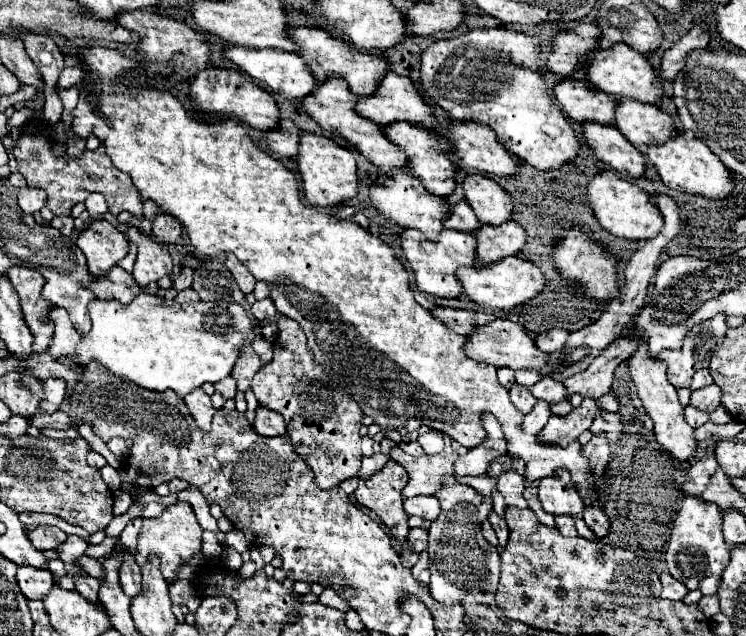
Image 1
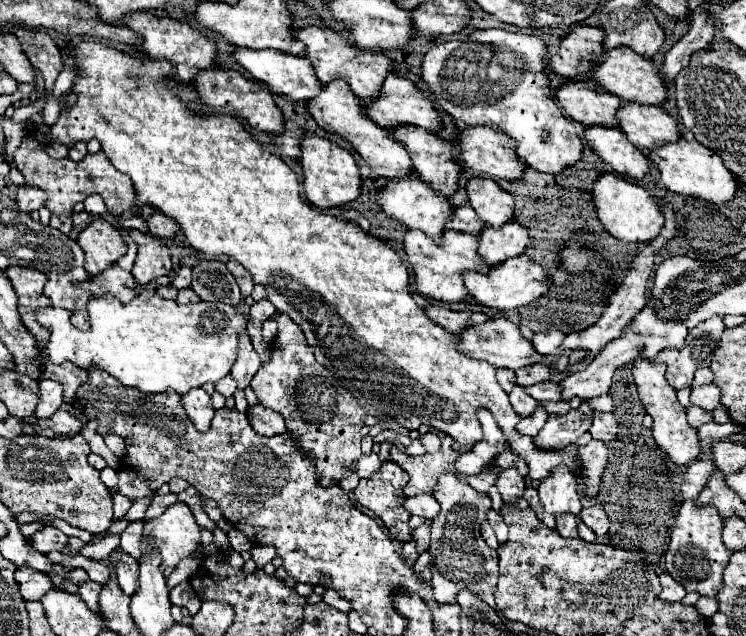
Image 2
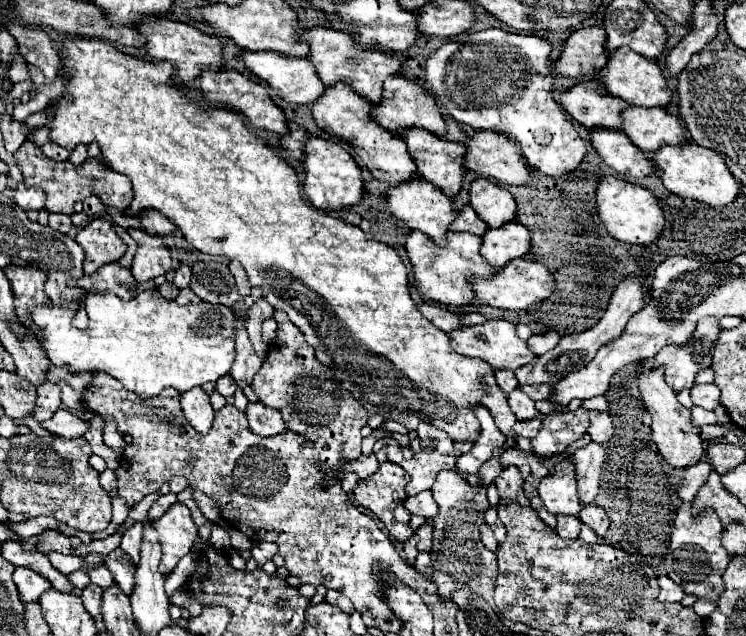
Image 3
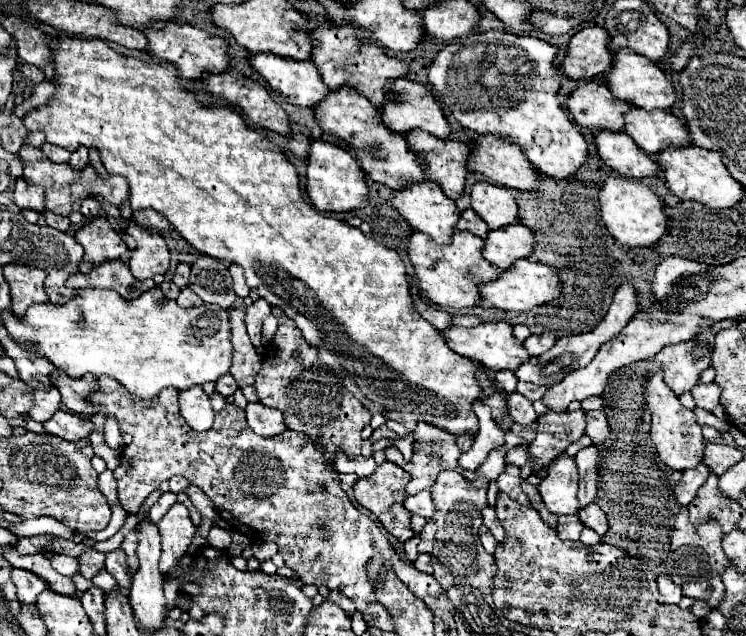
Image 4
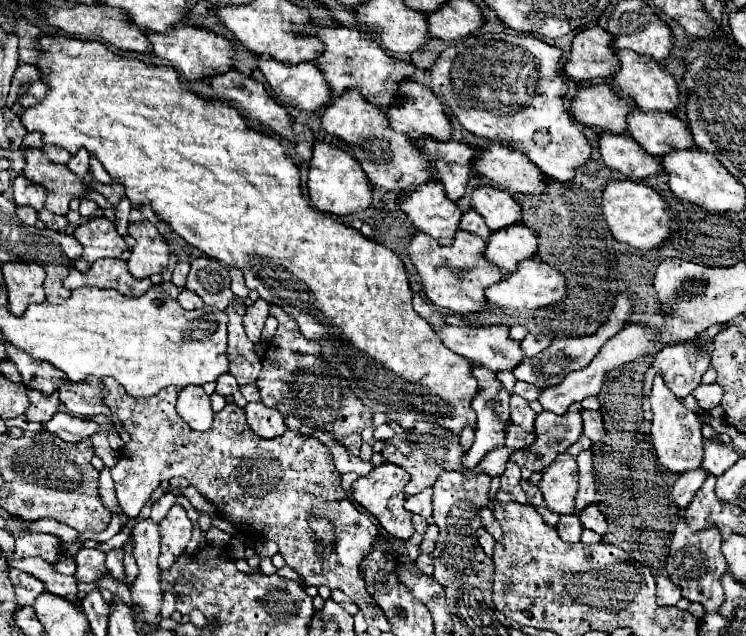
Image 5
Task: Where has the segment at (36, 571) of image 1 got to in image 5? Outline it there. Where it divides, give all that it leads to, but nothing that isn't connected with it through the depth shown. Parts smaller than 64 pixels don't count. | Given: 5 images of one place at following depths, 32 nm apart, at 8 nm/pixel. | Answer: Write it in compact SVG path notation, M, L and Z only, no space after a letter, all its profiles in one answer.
M8 568L8 578L16 590L18 610L24 606L32 606L34 600L44 592L44 584L40 584L40 580L36 580L34 576L28 576L16 568Z

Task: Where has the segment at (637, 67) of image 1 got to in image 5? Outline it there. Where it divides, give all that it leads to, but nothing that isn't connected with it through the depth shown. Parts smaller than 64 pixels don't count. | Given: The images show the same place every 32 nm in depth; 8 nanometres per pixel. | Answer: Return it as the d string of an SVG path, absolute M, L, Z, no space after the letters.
M622 52L622 68L612 78L612 84L620 94L632 96L640 110L644 112L674 112L680 104L680 88L674 80L674 76L660 66L656 60L650 60L650 56L642 56L636 52Z

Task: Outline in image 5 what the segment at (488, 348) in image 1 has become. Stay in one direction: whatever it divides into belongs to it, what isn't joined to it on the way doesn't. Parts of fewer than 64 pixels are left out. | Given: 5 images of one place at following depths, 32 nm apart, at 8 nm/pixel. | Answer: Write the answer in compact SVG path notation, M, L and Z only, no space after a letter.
M432 326L432 330L438 334L438 338L456 354L464 356L466 360L486 366L492 372L502 372L502 370L514 370L516 364L524 358L520 352L520 342L508 338L508 328L506 326Z

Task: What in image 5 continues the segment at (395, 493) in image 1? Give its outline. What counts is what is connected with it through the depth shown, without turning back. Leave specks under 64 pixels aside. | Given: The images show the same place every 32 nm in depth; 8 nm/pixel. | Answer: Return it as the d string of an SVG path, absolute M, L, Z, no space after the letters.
M384 462L378 468L374 468L370 474L362 476L354 486L352 486L352 498L356 504L366 508L378 522L380 526L396 540L408 540L414 534L412 526L412 514L404 508L404 486L408 484L410 476L404 468Z

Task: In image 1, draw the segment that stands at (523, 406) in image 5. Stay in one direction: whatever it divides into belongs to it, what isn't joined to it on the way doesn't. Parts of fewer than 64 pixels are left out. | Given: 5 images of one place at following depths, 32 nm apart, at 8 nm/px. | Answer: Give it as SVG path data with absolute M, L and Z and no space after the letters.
M514 384L514 386L512 386L512 390L510 390L510 400L512 400L512 404L514 404L520 412L524 412L524 414L532 412L532 408L534 408L534 404L536 404L536 398L528 392L528 388L526 388L526 386L520 386L520 384Z

